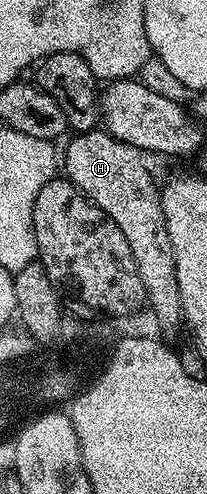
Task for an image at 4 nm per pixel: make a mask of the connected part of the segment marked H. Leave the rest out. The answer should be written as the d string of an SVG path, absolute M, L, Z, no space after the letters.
M103 128L86 130L72 137L76 138L69 137L68 147L62 150L63 177L75 189L77 186L80 189L77 191L97 206L119 228L122 236L126 236L126 244L130 244L130 256L142 280L147 309L152 309L160 325L159 333L165 339L174 337L180 326L182 330L182 296L178 292L176 261L170 244L170 232L166 228L166 216L160 204L158 182L156 186L144 163L145 155Z

